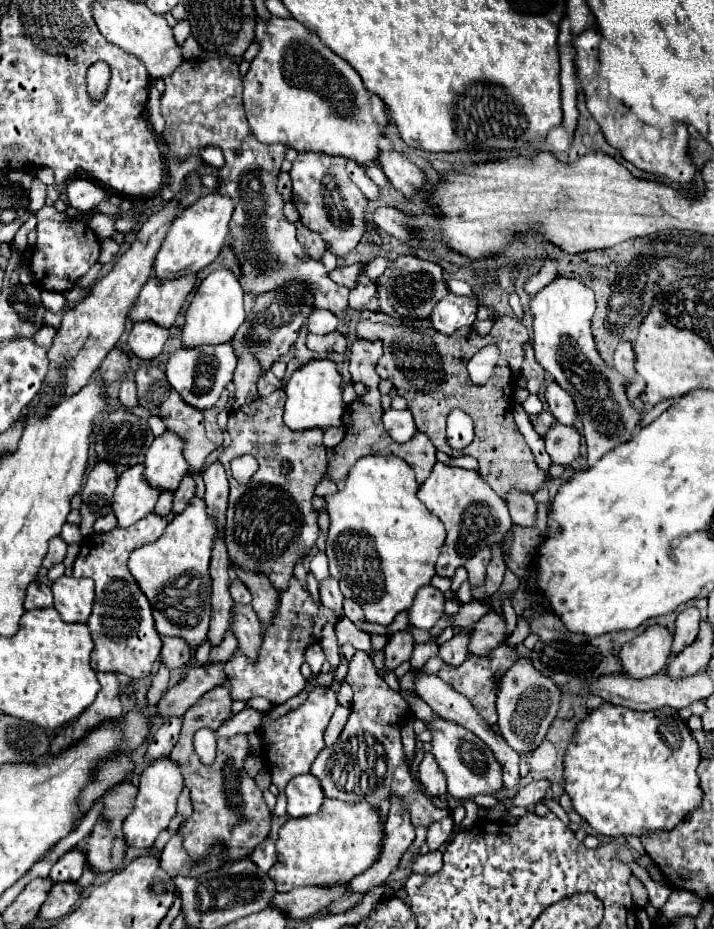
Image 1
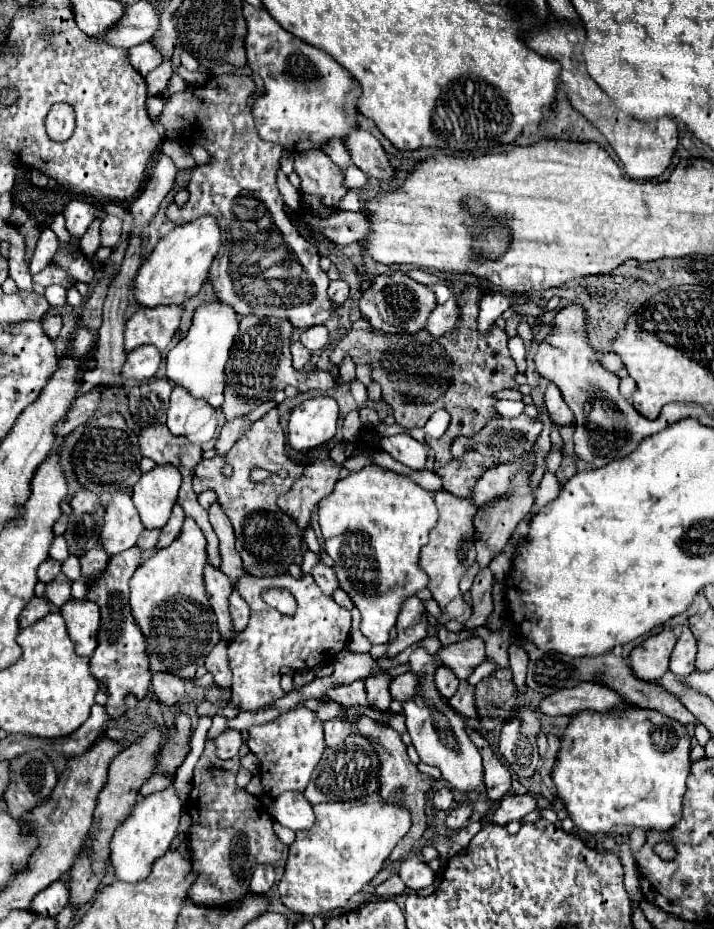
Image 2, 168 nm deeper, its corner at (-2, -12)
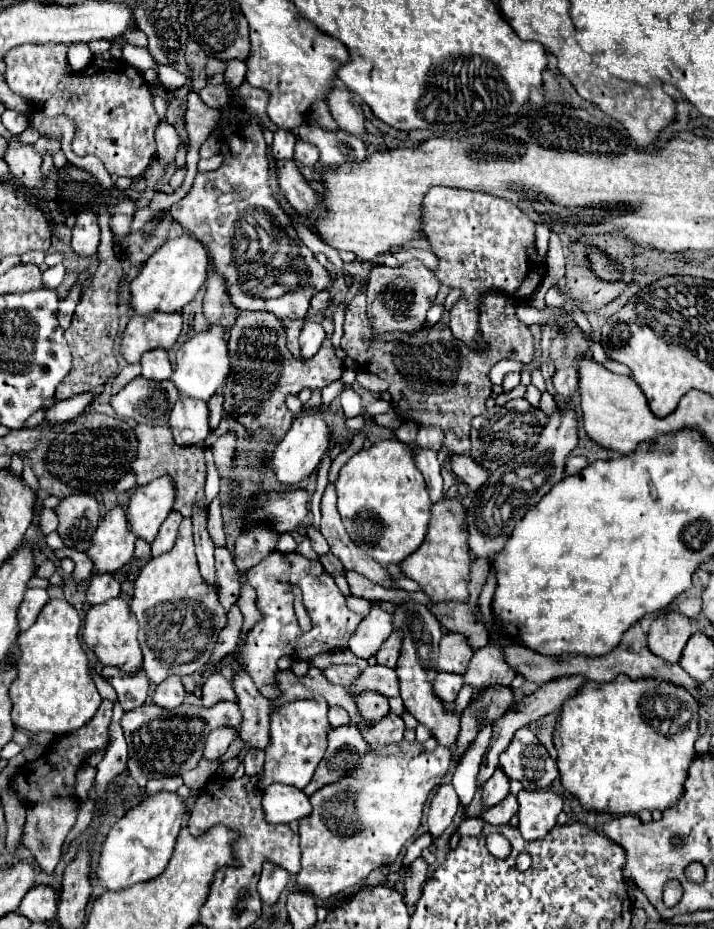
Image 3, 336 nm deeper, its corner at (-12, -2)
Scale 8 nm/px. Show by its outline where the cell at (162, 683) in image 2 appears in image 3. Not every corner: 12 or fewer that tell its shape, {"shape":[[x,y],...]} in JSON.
{"shape":[[165,678],[153,704],[175,708],[185,700],[181,678]]}

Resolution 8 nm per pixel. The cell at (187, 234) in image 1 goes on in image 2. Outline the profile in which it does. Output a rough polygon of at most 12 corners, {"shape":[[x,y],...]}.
{"shape":[[215,216],[175,226],[137,272],[143,306],[197,294],[221,248]]}

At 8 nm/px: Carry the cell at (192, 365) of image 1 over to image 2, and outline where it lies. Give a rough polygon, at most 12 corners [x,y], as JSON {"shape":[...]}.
{"shape":[[173,384],[167,426],[203,444],[217,412]]}

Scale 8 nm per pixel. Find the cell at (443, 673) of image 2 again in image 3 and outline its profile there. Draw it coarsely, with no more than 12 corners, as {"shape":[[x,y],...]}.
{"shape":[[437,674],[433,694],[453,704],[463,686],[459,674]]}

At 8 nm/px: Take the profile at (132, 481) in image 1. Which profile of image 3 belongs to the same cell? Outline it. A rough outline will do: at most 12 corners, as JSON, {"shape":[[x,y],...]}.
{"shape":[[123,508],[103,518],[85,554],[93,574],[115,574],[133,558]]}

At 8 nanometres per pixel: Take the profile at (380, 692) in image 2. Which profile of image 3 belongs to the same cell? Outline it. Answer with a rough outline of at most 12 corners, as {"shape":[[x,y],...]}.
{"shape":[[359,694],[357,712],[367,726],[389,712],[381,694]]}

